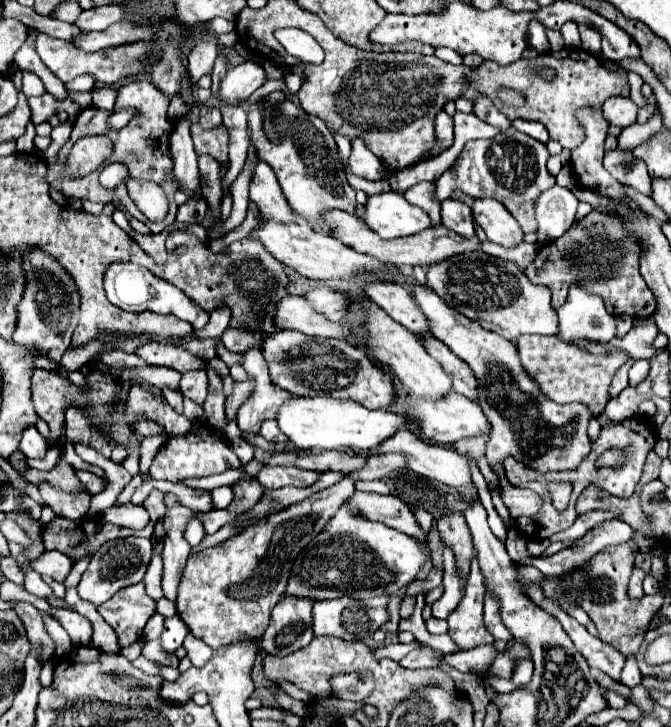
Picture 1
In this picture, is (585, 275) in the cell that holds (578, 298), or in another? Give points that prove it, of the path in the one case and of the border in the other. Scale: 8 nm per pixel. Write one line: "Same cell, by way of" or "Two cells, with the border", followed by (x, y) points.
Two cells, with the border (557, 311), (566, 302), (570, 287), (576, 284), (584, 287), (589, 292), (601, 296), (607, 310), (616, 316)

